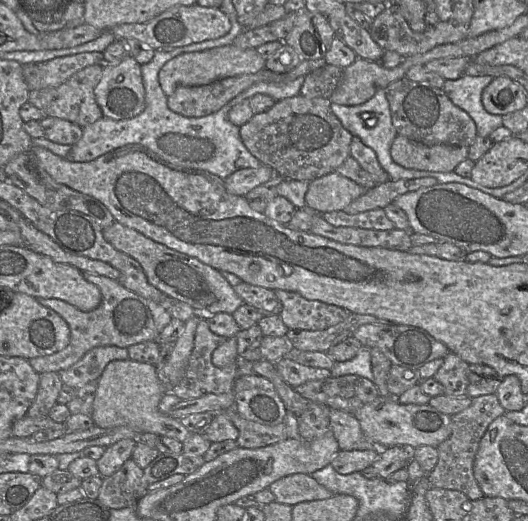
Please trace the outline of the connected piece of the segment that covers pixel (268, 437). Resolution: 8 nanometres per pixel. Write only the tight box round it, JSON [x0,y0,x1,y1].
[225,408,288,448]

